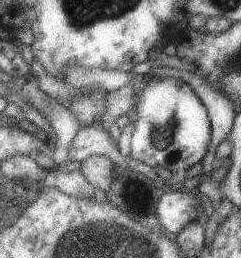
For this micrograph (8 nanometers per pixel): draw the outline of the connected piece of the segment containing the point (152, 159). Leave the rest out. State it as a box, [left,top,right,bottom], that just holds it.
[130,78,211,174]

